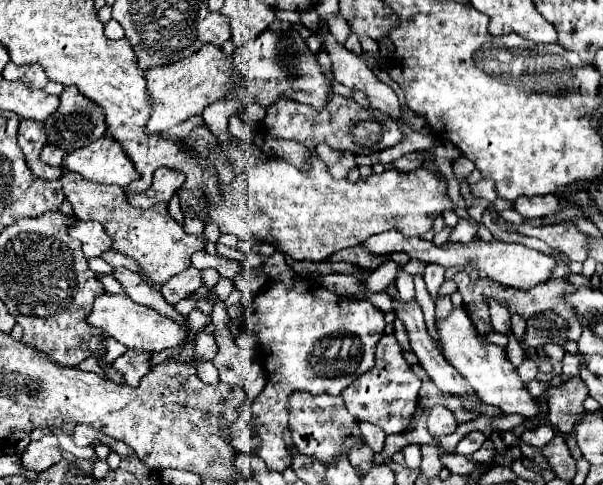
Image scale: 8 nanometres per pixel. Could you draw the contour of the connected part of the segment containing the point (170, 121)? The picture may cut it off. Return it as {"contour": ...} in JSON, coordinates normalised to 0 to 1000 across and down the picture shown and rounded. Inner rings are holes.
{"contour":[[[340,89],[327,109],[313,113],[303,126],[247,142],[244,184],[257,212],[257,233],[250,233],[250,245],[244,254],[244,274],[277,270],[320,237],[333,237],[333,229],[347,212],[370,204],[386,184],[390,175],[386,151],[396,151],[386,134],[386,122],[373,113],[363,93],[350,93],[350,89]]]}

